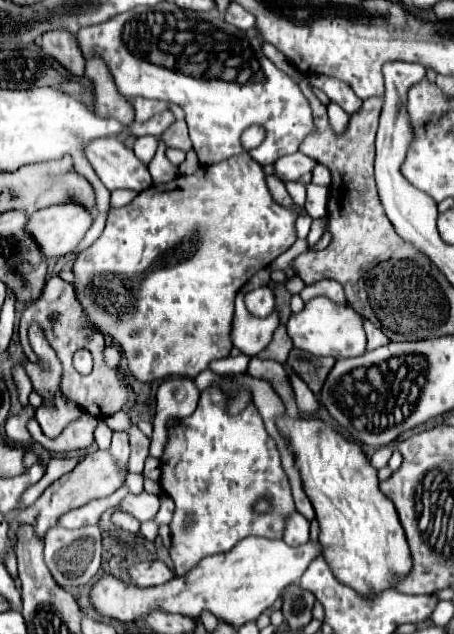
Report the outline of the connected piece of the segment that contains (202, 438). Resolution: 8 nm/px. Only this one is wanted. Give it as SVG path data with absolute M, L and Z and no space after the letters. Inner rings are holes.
M207 388L207 392L201 392L199 406L191 416L167 424L167 444L161 454L159 484L175 502L175 514L169 524L171 532L169 554L177 576L189 572L205 556L229 552L239 540L247 536L279 540L283 536L287 516L295 512L293 496L291 492L285 492L291 486L281 466L279 450L275 446L275 440L271 440L269 434L265 432L257 406L253 404L251 408L245 408L239 416L227 416L227 396L223 396L219 388ZM263 496L271 500L271 512L255 512L255 500L261 500ZM185 514L193 514L193 524L189 528L183 526Z

